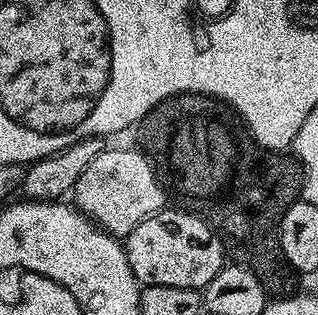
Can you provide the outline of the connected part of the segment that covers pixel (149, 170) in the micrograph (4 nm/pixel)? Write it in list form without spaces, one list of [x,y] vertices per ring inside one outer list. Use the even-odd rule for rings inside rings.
[[[123,147],[104,149],[89,169],[81,173],[73,192],[74,206],[109,235],[126,237],[141,221],[164,210],[165,187],[150,158],[142,150],[126,151]],[[75,198],[75,199],[74,199]]]

